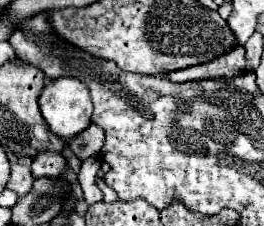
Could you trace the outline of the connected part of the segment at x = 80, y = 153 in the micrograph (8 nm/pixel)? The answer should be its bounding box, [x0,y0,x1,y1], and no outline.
[68,123,104,160]

